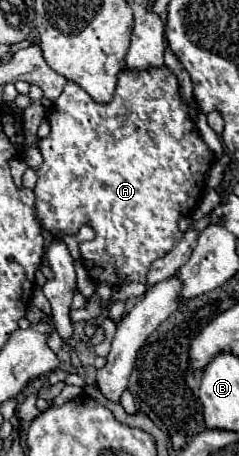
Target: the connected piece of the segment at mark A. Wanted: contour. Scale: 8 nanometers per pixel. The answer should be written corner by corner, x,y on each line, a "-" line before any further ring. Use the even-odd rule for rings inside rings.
166,66
146,72
122,70
110,104
96,104
78,84
68,82
50,110
50,126
50,134
40,142
44,164
36,170
38,222
54,236
58,230
78,234
84,224
94,228
96,238
80,242
82,262
94,282
108,282
110,286
144,282
150,264
182,240
184,234
178,230
180,210
188,206
190,212
198,204
204,194
204,176
214,164
214,154
202,142
188,116
188,106
180,100
174,74

